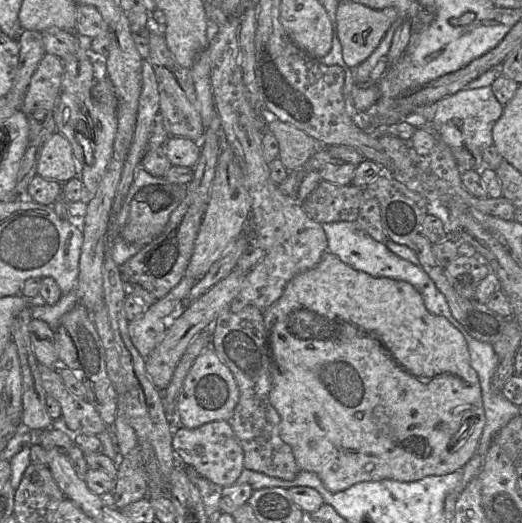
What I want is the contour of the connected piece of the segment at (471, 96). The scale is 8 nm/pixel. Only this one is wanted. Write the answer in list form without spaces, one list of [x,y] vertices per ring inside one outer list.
[[[491,86],[461,89],[436,102],[436,111],[431,122],[435,130],[435,139],[438,136],[449,146],[461,173],[469,170],[479,172],[485,166],[482,160],[482,152],[484,148],[493,145],[492,128],[495,122],[501,117],[503,109],[504,105],[498,102]]]

